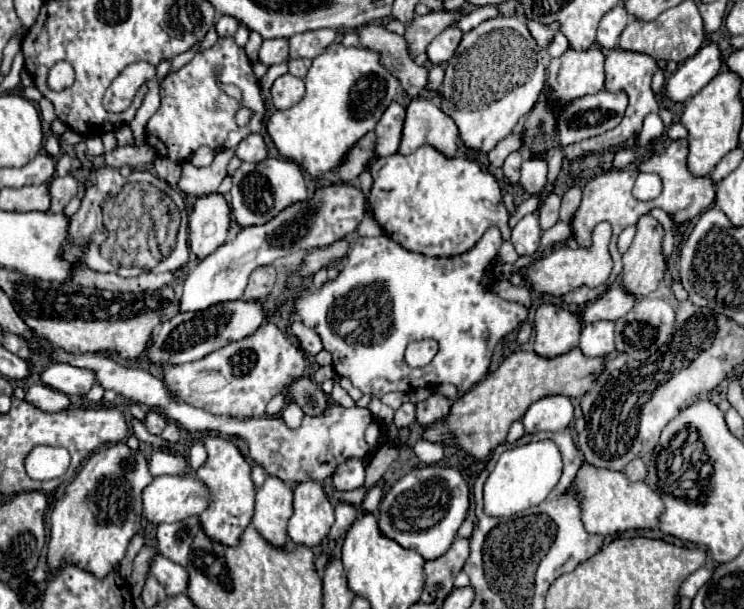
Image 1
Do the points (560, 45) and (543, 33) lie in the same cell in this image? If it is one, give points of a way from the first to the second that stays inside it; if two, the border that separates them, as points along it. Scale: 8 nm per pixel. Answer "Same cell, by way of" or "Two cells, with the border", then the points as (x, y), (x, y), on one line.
Two cells, with the border (544, 51), (551, 45), (551, 42), (553, 41), (555, 34), (558, 34), (560, 31)

